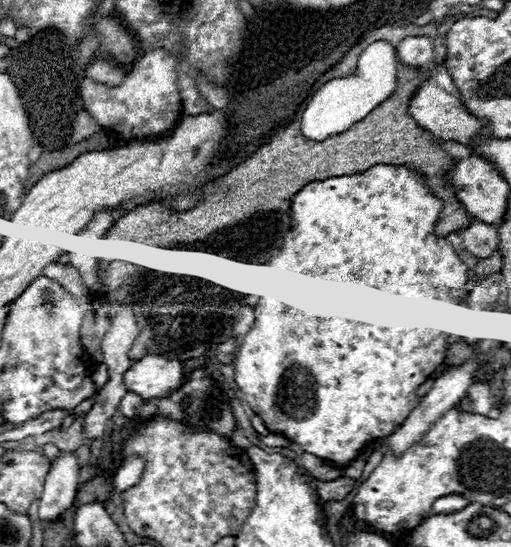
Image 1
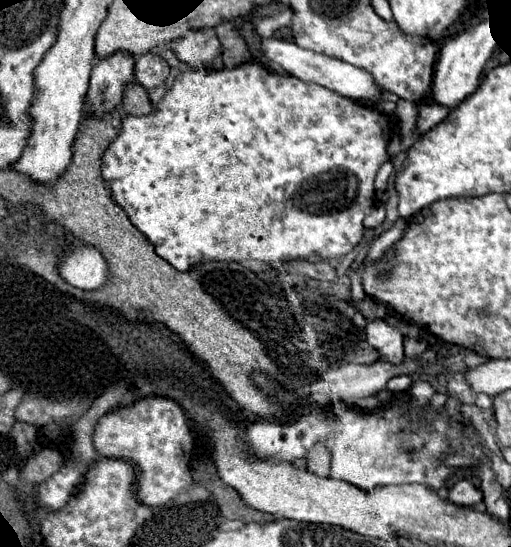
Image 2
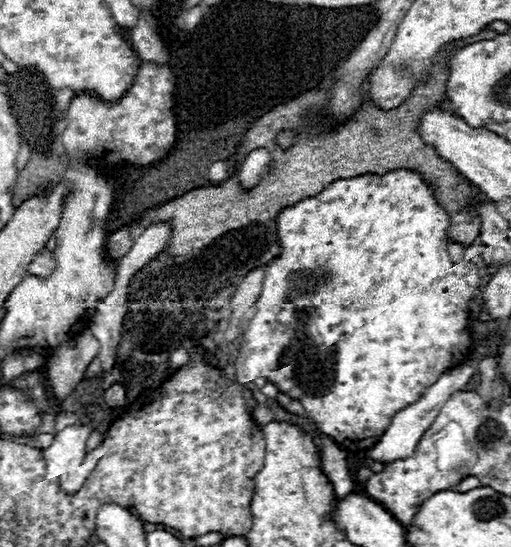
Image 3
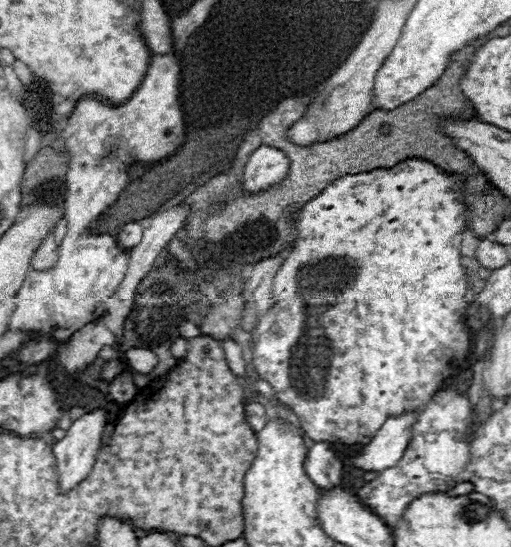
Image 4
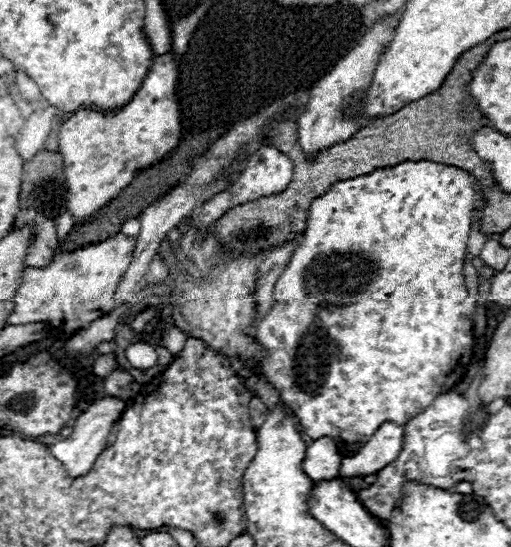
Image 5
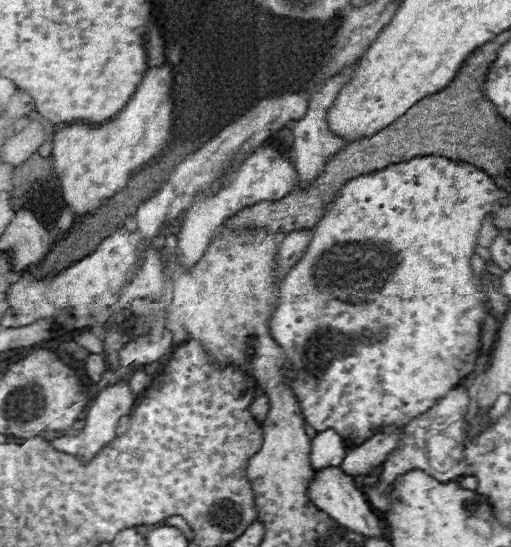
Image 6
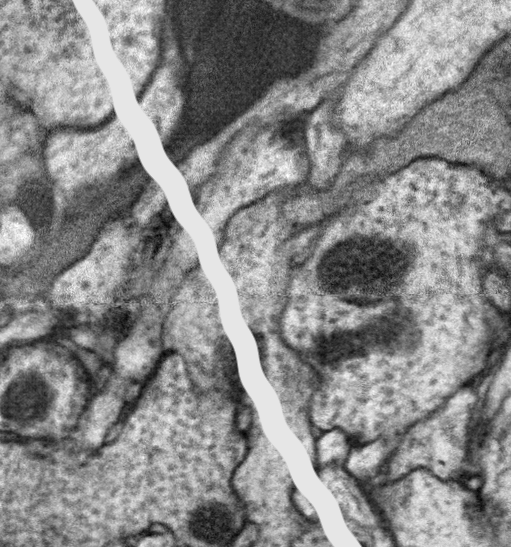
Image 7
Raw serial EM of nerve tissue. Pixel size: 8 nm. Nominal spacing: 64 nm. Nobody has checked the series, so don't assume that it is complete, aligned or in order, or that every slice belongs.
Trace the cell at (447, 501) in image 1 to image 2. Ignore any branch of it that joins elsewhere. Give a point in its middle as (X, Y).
(382, 6)

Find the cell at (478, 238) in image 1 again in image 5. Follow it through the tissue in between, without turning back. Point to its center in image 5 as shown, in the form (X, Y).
(495, 256)

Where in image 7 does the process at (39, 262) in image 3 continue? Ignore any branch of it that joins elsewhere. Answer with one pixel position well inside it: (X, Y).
(16, 234)

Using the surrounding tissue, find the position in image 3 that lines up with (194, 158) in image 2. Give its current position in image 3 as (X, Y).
(376, 265)

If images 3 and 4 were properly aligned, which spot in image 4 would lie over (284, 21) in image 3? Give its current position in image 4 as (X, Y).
(293, 16)

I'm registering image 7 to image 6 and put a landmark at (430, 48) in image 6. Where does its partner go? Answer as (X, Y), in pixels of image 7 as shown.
(449, 36)

